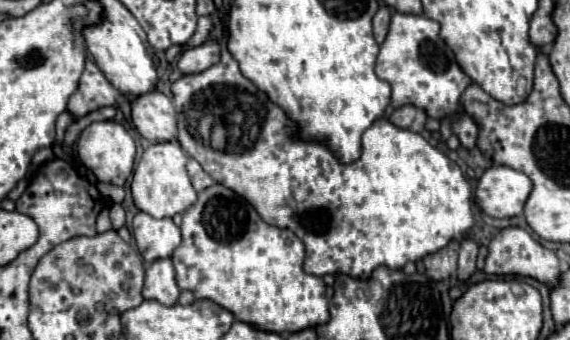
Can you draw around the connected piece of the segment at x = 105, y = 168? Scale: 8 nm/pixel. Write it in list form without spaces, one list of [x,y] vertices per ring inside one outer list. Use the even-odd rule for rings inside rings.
[[[96,121],[90,123],[78,139],[78,159],[86,169],[90,169],[98,181],[124,185],[134,169],[134,157],[136,157],[136,143],[131,133],[116,121]]]

